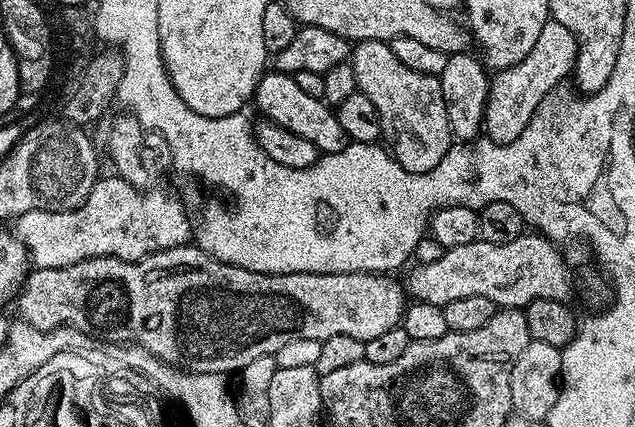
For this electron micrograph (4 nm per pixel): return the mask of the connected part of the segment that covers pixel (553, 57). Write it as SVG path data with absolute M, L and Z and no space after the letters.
M547 20L545 27L541 27L541 35L537 35L537 43L533 43L533 51L508 69L500 69L490 78L487 87L487 106L483 116L482 132L491 141L500 146L513 143L529 127L529 119L540 112L543 100L551 93L551 88L570 74L575 68L575 60L579 54L579 44L569 31L569 27L561 27L561 23Z

